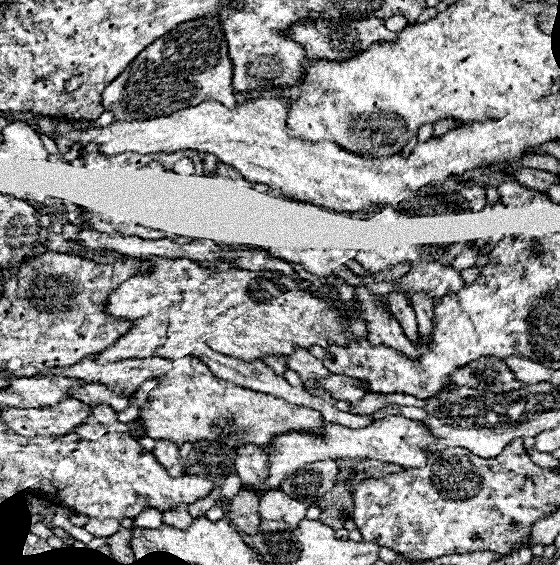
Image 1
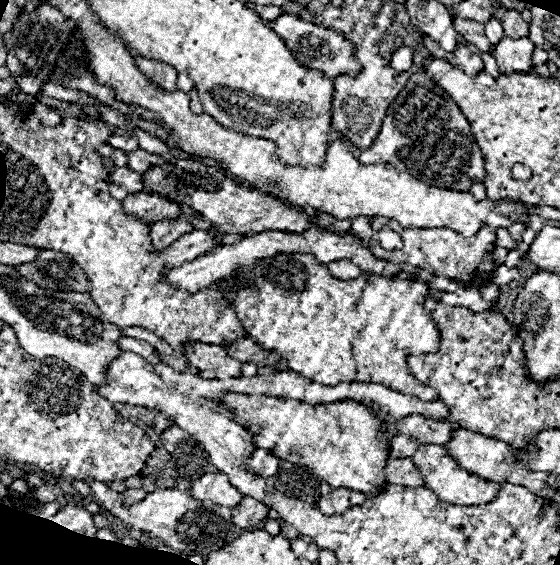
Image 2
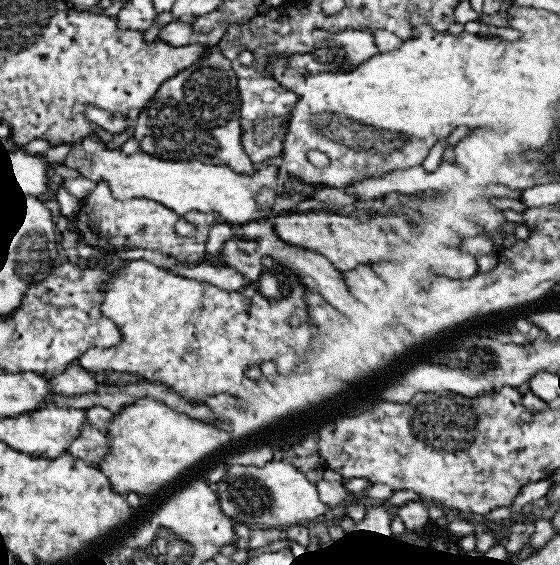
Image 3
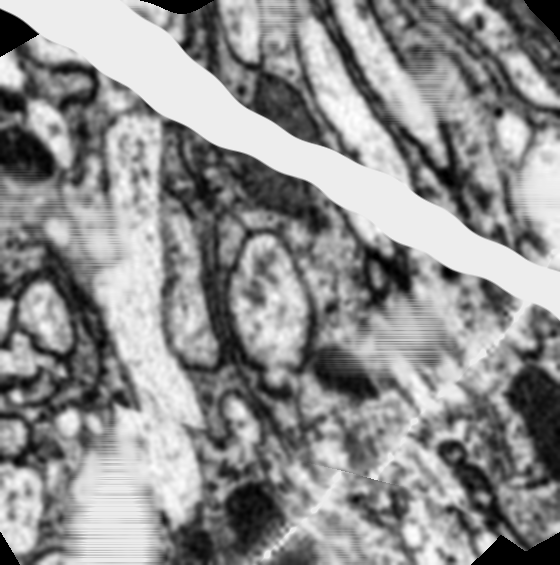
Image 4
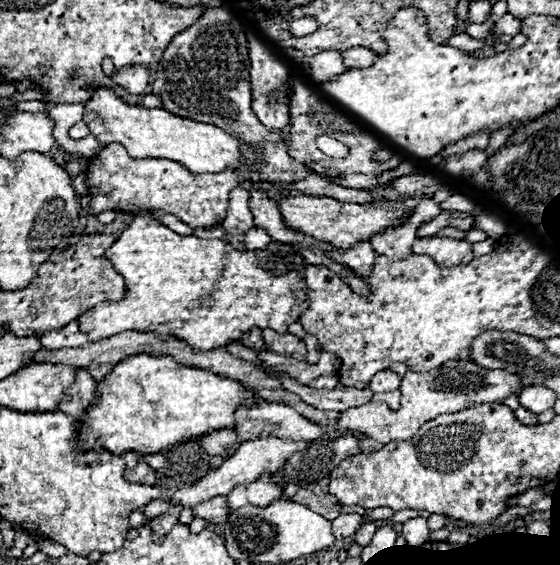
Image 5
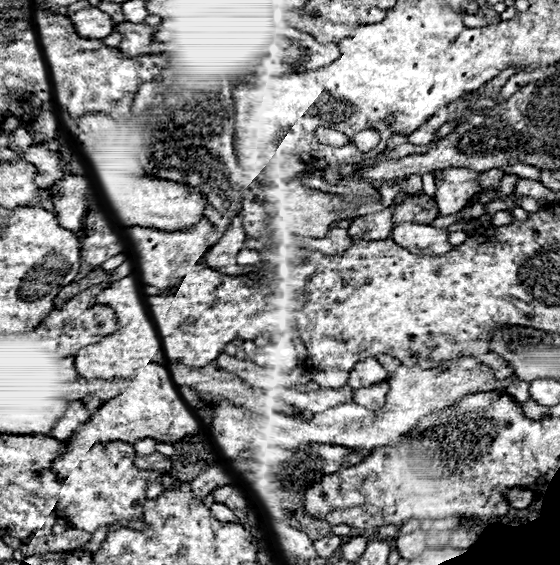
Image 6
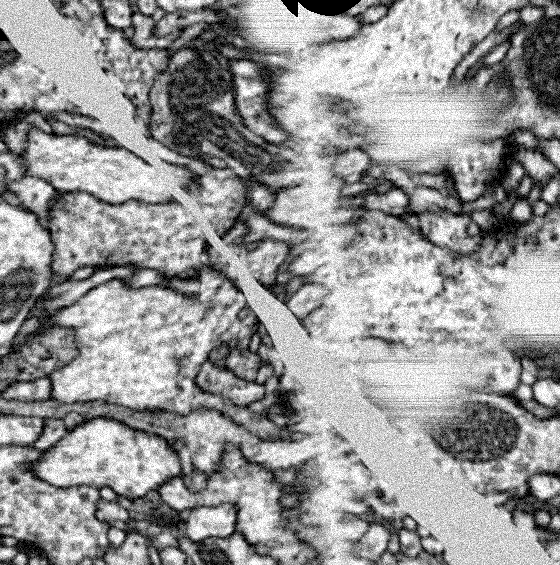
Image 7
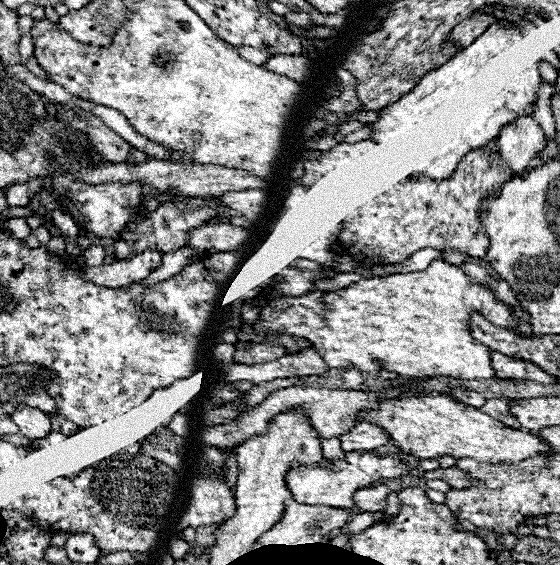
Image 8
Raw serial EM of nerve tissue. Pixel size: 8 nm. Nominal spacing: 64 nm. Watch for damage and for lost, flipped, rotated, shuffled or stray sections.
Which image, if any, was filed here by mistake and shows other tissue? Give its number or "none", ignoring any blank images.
4

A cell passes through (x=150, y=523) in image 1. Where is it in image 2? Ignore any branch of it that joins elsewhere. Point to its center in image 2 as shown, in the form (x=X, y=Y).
(x=326, y=560)

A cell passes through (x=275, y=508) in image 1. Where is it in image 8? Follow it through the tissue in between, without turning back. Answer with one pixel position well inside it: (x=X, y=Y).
(x=318, y=486)

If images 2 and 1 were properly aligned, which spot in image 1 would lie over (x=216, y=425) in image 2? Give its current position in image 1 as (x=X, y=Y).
(x=300, y=443)

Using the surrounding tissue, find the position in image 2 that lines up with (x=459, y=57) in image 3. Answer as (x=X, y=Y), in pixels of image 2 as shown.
(x=203, y=3)

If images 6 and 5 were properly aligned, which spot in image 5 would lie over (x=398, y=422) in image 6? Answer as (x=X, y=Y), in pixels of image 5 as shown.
(x=408, y=421)

